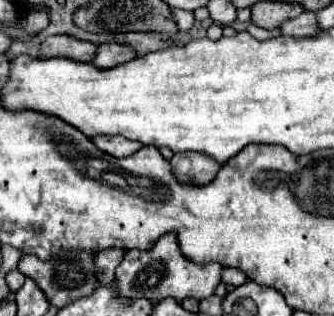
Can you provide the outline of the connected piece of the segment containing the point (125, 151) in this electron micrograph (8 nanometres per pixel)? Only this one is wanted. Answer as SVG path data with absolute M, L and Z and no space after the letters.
M94 136L92 142L96 144L96 148L100 148L102 152L114 156L114 158L126 158L132 156L134 152L138 152L142 146L140 142L128 140L124 136Z

